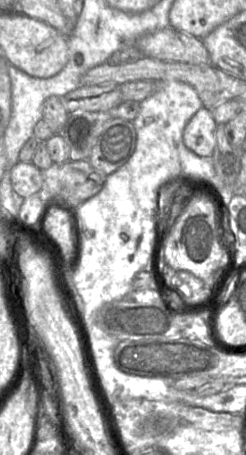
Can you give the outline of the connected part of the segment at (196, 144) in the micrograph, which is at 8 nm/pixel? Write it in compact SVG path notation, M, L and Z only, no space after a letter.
M202 106L183 130L185 146L200 157L211 157L215 148L216 126L212 110Z

